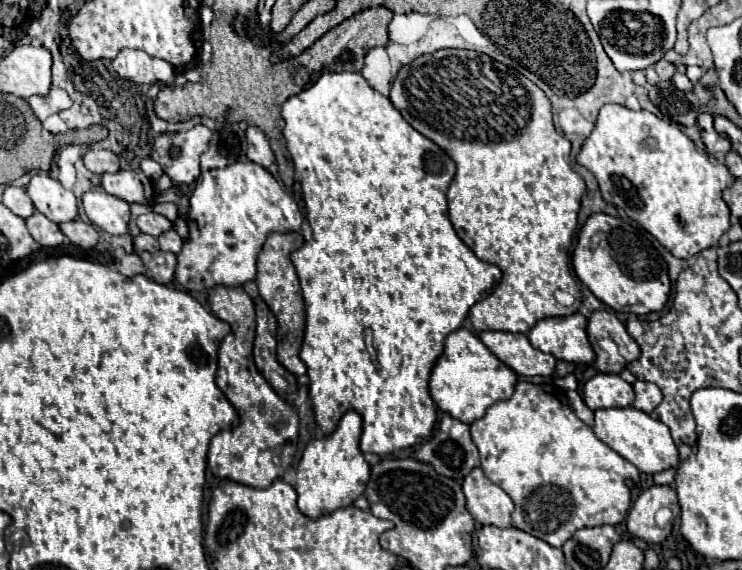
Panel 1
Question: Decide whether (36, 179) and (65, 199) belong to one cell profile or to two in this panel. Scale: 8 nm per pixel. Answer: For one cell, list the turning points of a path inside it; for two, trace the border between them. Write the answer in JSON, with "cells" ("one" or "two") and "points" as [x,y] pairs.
{"cells":"one","points":[[54,198]]}

